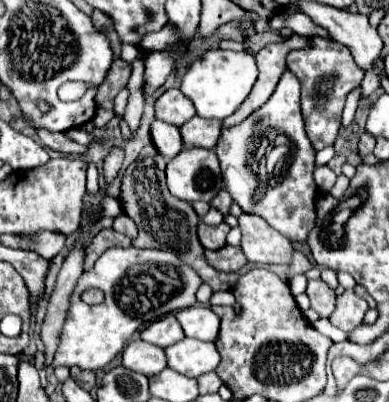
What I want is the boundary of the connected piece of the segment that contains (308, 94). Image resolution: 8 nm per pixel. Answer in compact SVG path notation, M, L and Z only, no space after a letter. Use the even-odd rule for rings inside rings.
M319 36L311 38L305 48L291 50L287 56L287 68L295 76L299 76L299 82L301 82L301 112L303 112L305 130L313 148L321 150L321 148L333 146L341 126L345 96L349 90L361 84L365 72L355 64L349 48Z

